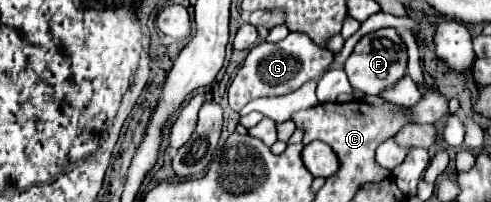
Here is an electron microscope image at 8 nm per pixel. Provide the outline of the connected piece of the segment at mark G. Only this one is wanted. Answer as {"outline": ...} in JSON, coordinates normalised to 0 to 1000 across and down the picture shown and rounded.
{"outline":[[[591,163],[578,203],[566,213],[530,213],[501,282],[497,322],[481,361],[477,401],[464,431],[464,500],[477,550],[489,550],[505,500],[525,480],[566,480],[587,470],[611,441],[631,391],[652,391],[664,332],[676,312],[676,272],[664,262],[660,233],[640,223],[627,173]]]}

